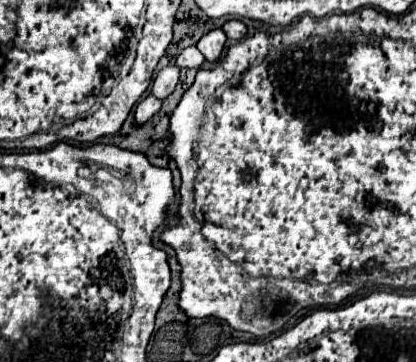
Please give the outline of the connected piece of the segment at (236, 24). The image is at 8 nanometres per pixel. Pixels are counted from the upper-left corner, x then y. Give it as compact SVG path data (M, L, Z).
M227 20L227 22L223 24L223 32L225 32L227 38L231 38L231 40L241 40L241 38L247 34L247 28L245 28L245 24L243 24L241 20Z

